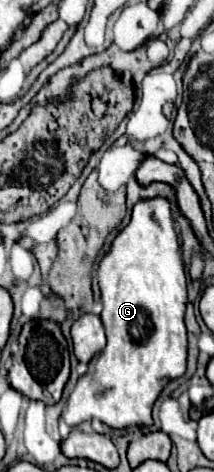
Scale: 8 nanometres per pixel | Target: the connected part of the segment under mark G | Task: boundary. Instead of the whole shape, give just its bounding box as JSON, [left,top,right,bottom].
[64,199,188,429]

